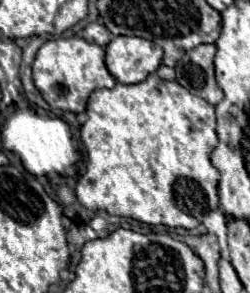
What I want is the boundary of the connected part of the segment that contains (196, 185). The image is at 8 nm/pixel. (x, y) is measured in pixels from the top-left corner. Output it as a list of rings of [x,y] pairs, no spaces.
[[[157,73],[149,75],[145,81],[135,83],[135,85],[123,85],[117,83],[113,89],[99,89],[93,91],[89,101],[87,101],[87,115],[89,119],[81,127],[81,141],[87,151],[87,169],[85,173],[77,179],[77,199],[87,207],[87,209],[103,209],[109,215],[119,215],[119,217],[131,217],[147,225],[165,225],[165,227],[183,227],[183,229],[195,229],[203,217],[217,207],[217,183],[219,183],[219,171],[211,165],[209,153],[217,147],[217,133],[215,133],[215,107],[201,97],[191,95],[185,87],[181,87],[177,81],[167,81],[161,79]]]

